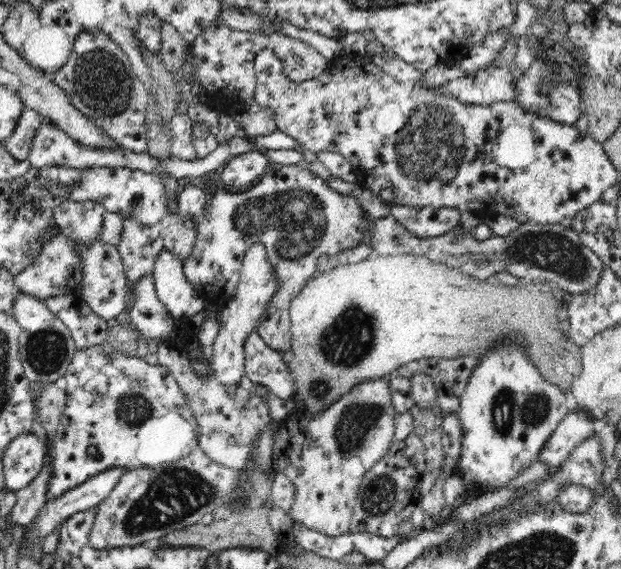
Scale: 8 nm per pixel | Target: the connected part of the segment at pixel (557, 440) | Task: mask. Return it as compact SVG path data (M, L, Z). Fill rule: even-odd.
M580 409L569 412L539 452L538 461L548 468L560 466L575 447L593 435L594 422L595 419Z

